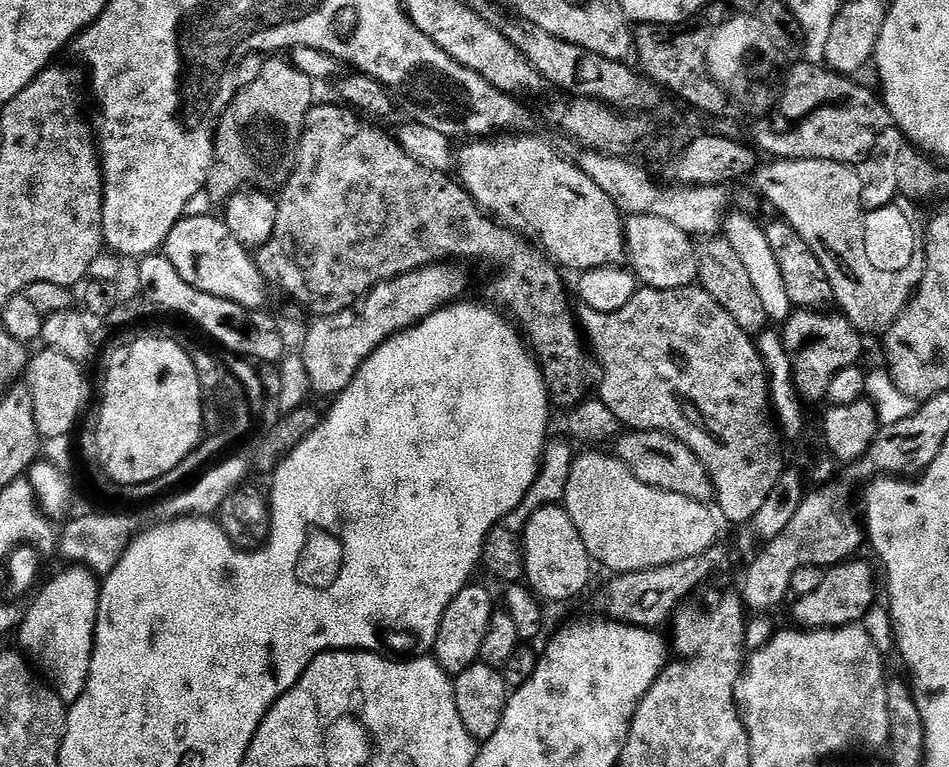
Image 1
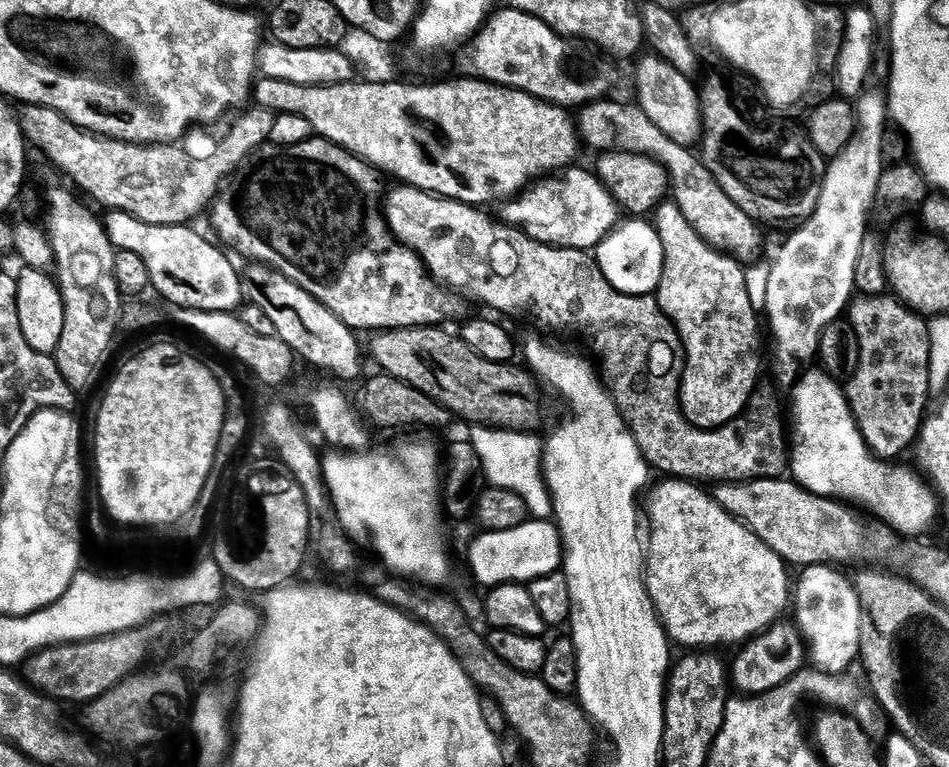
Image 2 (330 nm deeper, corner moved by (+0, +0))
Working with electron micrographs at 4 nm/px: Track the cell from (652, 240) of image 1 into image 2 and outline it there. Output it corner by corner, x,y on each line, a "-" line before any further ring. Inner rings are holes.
569,166
559,174
541,178
524,189
515,198
509,199
504,208
503,219
522,231
531,233
542,243
585,250
595,249
621,223
622,205
612,194
612,189
600,179
595,171

